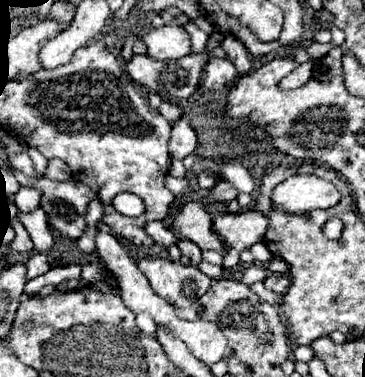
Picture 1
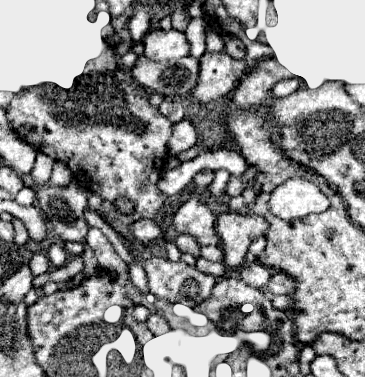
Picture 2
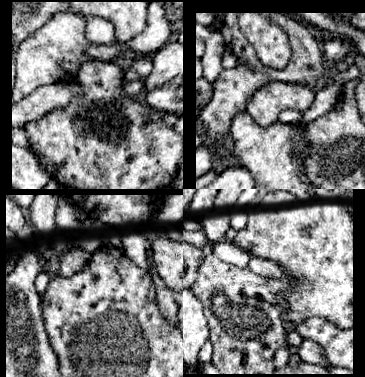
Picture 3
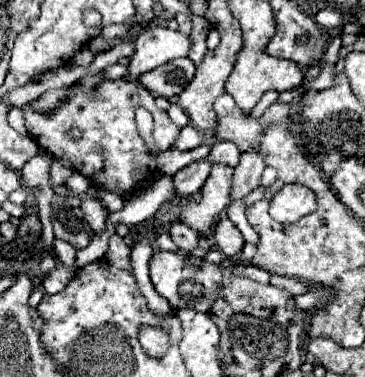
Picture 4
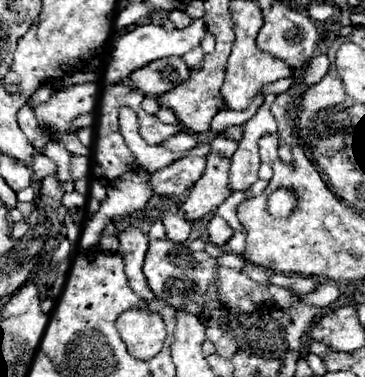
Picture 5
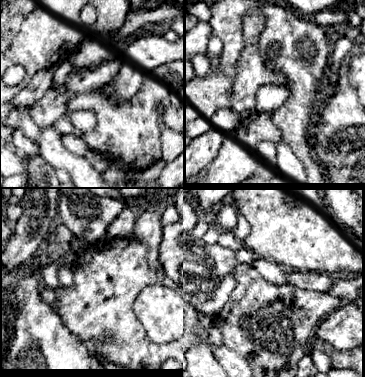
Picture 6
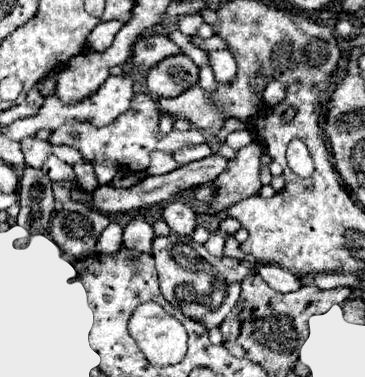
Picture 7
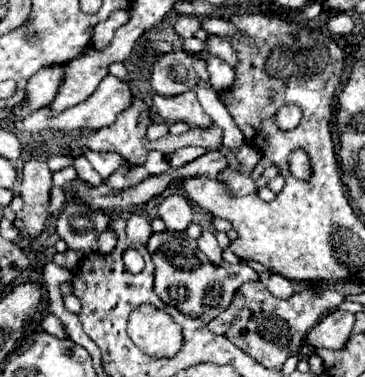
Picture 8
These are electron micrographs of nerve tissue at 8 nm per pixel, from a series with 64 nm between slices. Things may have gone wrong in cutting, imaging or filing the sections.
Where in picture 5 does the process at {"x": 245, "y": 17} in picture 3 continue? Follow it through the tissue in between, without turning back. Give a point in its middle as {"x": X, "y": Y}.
{"x": 247, "y": 68}

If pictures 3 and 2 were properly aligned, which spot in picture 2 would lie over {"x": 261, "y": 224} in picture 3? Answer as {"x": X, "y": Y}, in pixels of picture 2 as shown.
{"x": 278, "y": 243}

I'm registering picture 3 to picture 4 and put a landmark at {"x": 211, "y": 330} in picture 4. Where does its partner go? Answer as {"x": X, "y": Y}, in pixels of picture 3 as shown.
{"x": 196, "y": 310}

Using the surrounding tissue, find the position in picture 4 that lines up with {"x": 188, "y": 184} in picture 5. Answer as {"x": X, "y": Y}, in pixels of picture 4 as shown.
{"x": 196, "y": 186}

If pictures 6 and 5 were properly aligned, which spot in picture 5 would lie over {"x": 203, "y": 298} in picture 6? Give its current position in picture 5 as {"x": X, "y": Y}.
{"x": 191, "y": 302}

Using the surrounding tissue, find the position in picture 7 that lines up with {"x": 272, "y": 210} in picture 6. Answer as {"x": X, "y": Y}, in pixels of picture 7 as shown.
{"x": 275, "y": 221}

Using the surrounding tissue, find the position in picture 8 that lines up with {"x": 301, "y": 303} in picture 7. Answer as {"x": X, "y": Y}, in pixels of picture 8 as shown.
{"x": 295, "y": 308}

